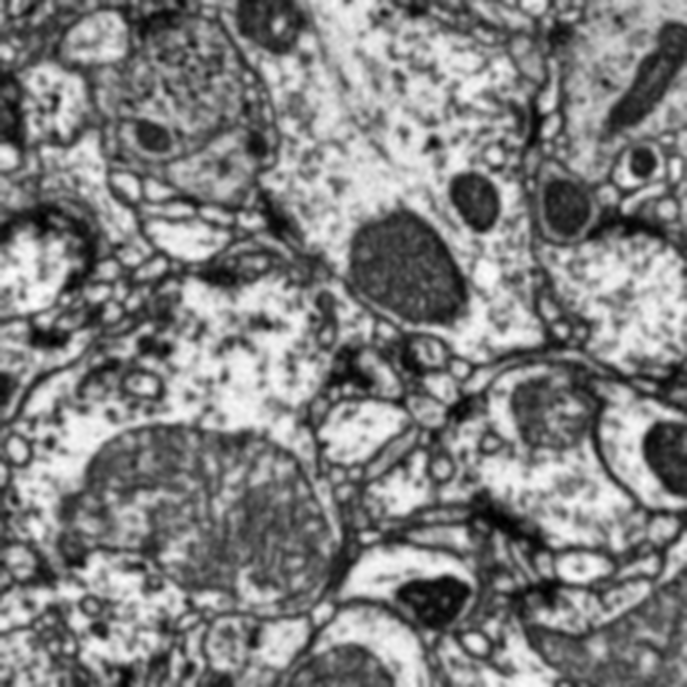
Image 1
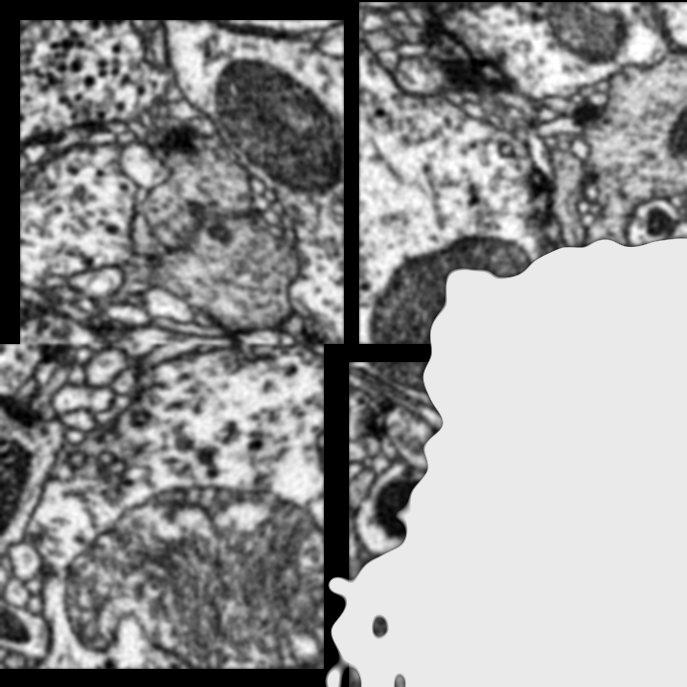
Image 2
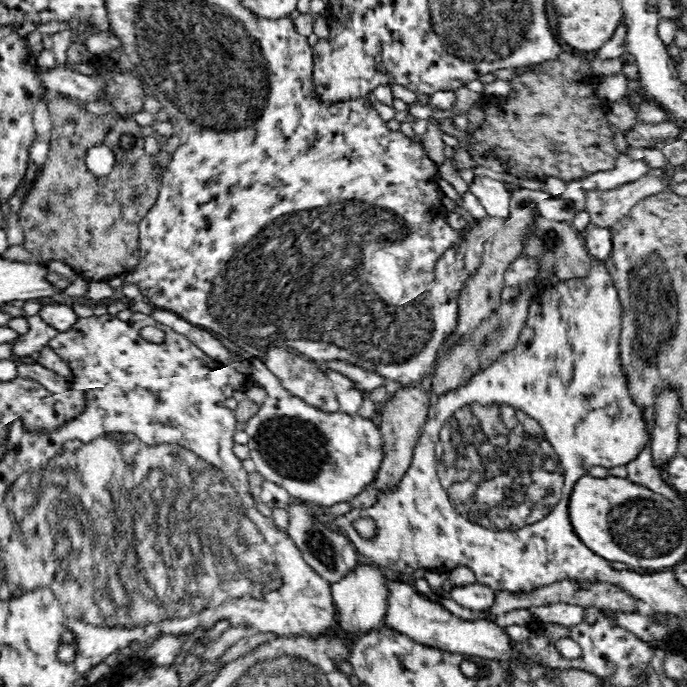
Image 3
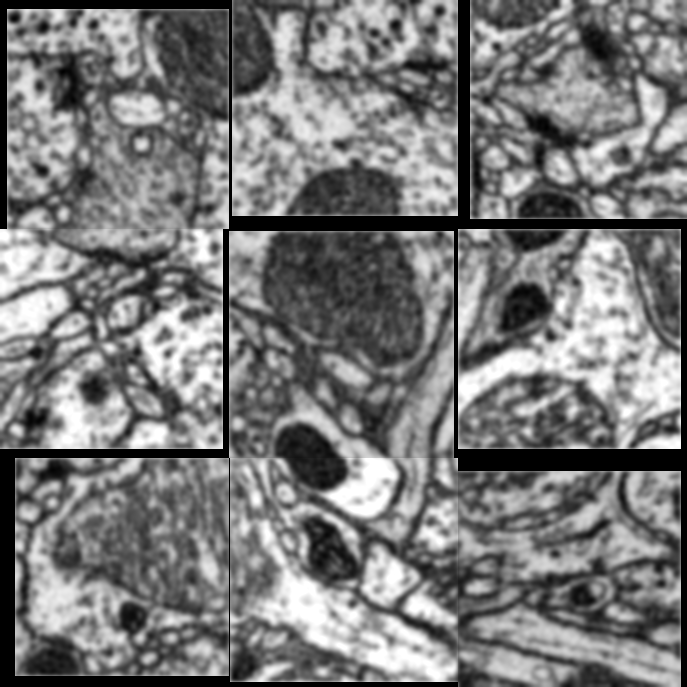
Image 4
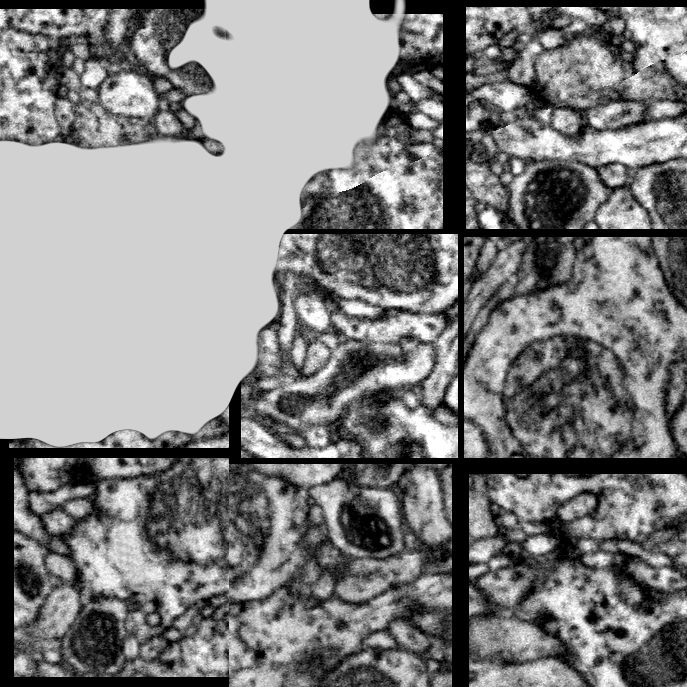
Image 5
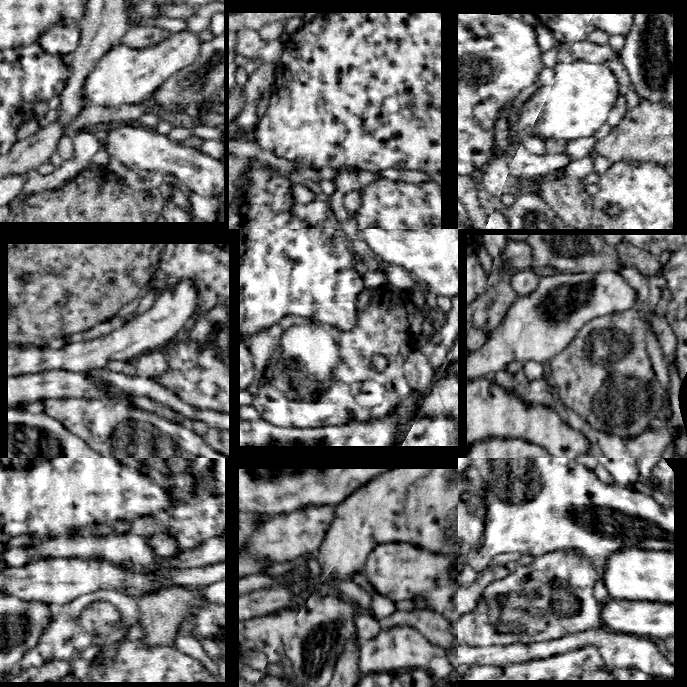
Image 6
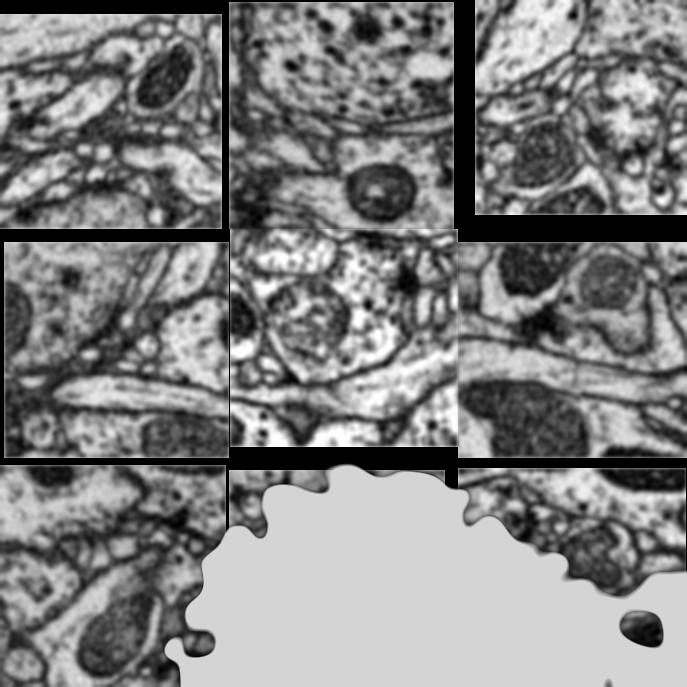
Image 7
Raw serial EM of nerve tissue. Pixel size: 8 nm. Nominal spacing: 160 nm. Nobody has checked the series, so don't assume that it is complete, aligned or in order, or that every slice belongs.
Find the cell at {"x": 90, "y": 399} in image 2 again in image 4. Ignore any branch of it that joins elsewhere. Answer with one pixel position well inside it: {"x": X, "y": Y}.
{"x": 144, "y": 401}

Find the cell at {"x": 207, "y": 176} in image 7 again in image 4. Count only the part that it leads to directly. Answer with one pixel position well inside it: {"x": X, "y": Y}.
{"x": 131, "y": 107}

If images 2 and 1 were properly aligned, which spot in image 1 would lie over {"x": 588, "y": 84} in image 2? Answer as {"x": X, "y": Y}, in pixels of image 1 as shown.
{"x": 572, "y": 3}

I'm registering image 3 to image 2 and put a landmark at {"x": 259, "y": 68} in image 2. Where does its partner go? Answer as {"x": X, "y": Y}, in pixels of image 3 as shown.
{"x": 205, "y": 8}

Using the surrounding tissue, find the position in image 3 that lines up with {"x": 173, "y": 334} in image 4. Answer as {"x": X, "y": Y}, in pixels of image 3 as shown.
{"x": 119, "y": 350}

